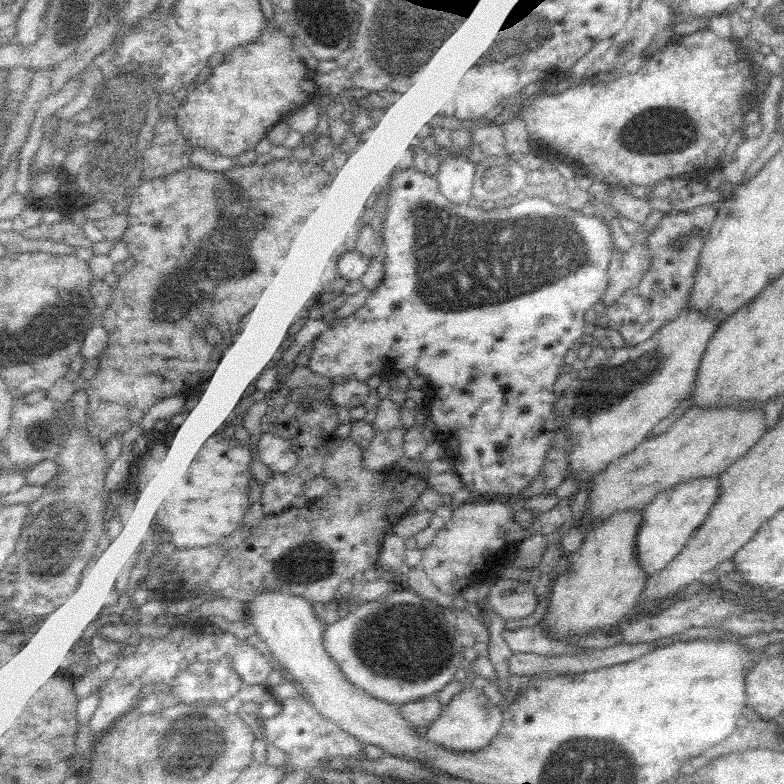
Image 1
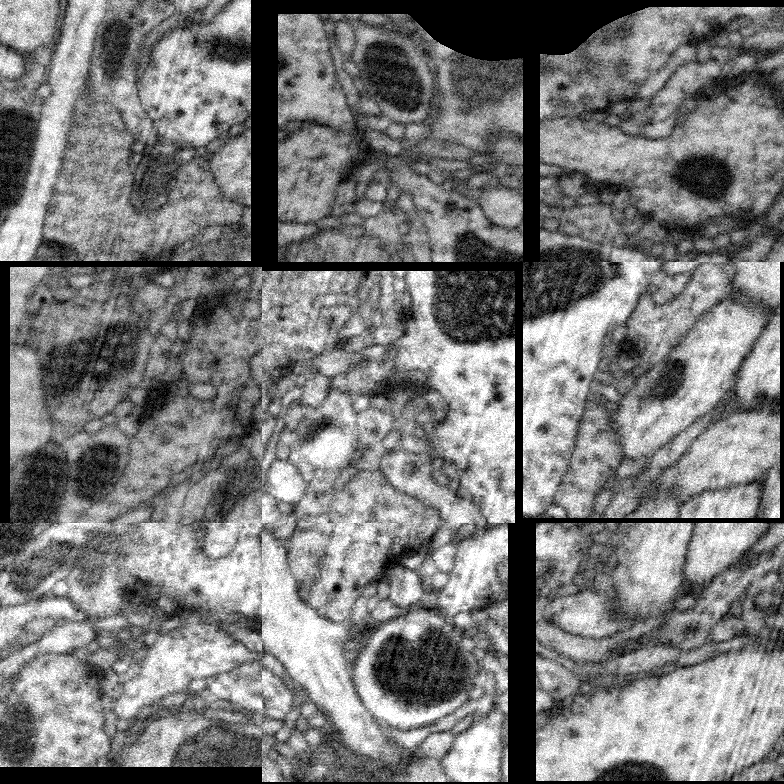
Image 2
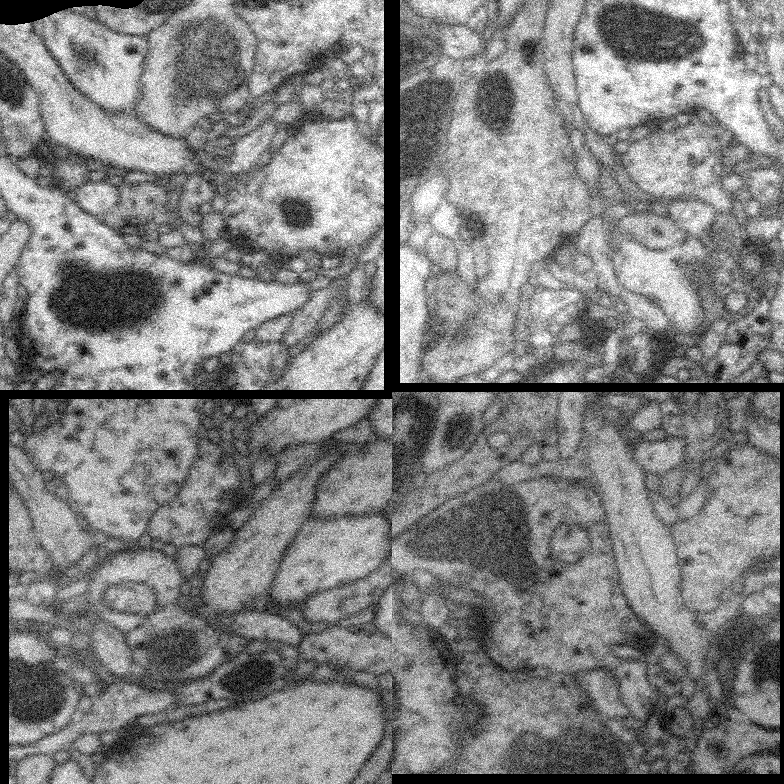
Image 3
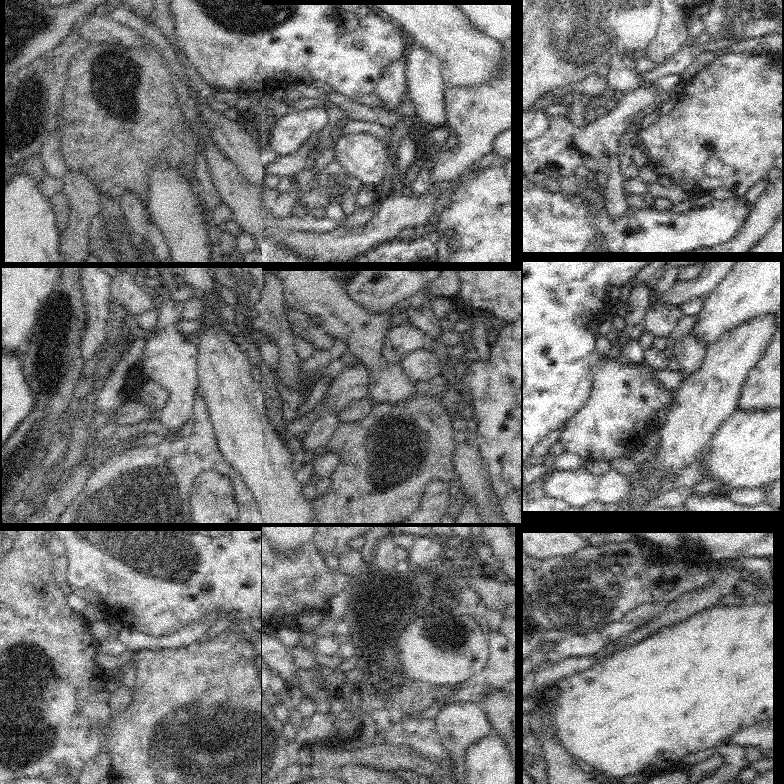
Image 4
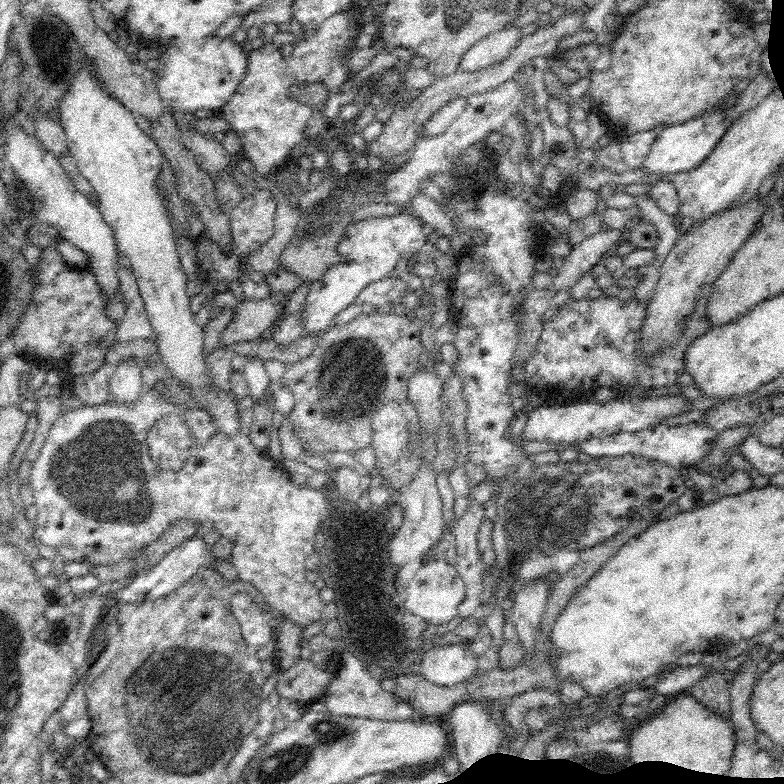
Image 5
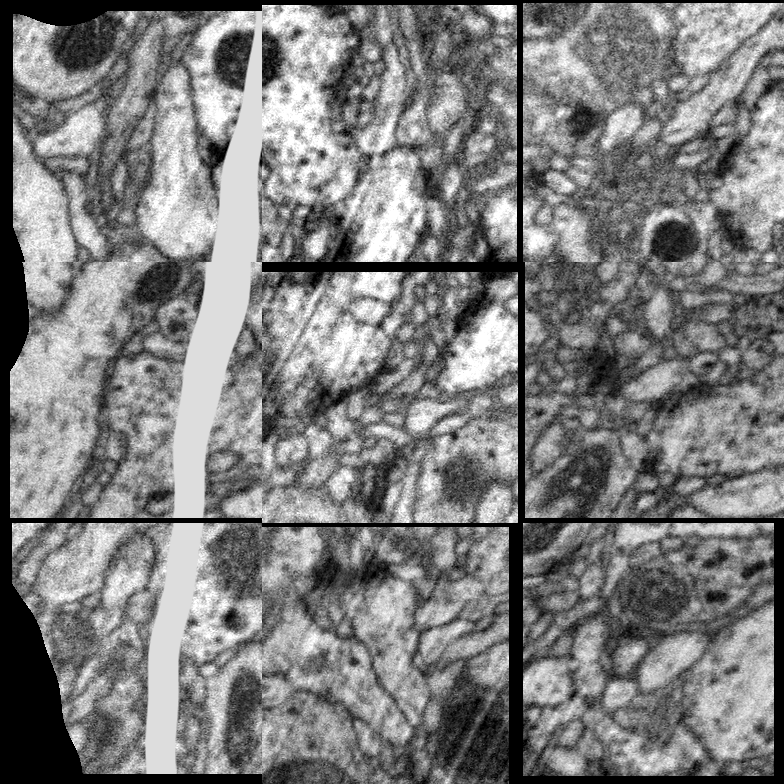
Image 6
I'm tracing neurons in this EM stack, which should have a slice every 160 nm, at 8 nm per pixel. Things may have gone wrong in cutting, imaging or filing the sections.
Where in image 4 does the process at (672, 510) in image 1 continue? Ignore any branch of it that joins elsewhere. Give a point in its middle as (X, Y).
(751, 450)

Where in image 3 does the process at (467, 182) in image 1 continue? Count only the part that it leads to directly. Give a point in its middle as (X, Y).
(96, 199)

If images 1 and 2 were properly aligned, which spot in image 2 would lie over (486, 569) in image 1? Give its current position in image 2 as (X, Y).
(488, 593)

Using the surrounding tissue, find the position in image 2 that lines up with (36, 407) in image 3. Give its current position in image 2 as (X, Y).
(427, 396)

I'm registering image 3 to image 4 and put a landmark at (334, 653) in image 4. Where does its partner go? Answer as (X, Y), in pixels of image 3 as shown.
(696, 686)

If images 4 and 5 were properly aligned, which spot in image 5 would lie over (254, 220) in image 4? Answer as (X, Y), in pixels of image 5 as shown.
(188, 172)

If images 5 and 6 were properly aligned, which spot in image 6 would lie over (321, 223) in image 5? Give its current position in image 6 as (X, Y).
(430, 333)

